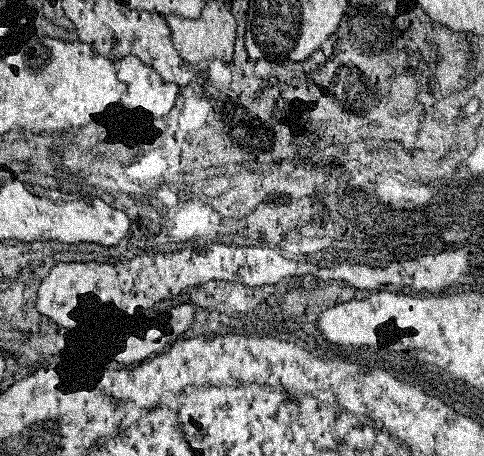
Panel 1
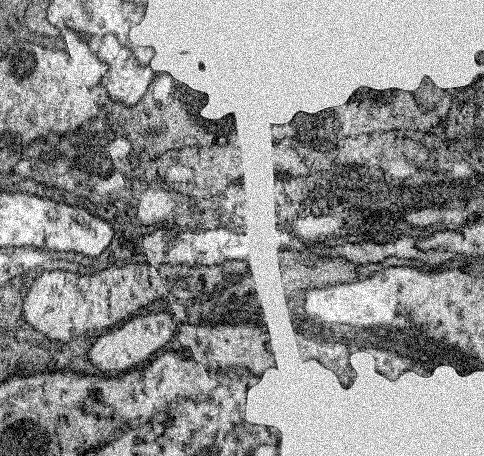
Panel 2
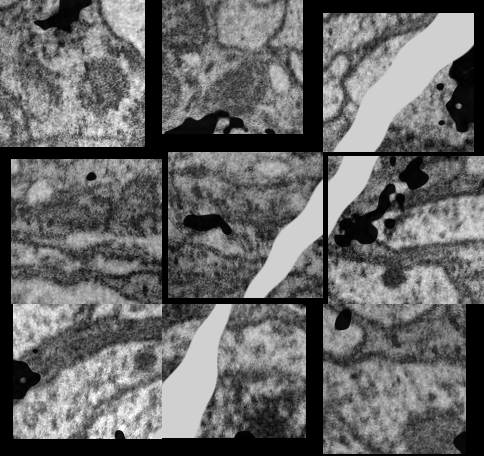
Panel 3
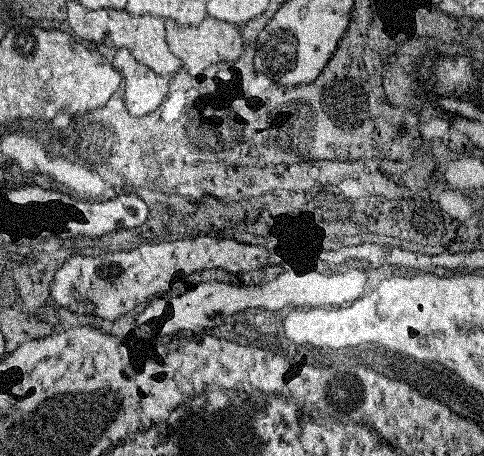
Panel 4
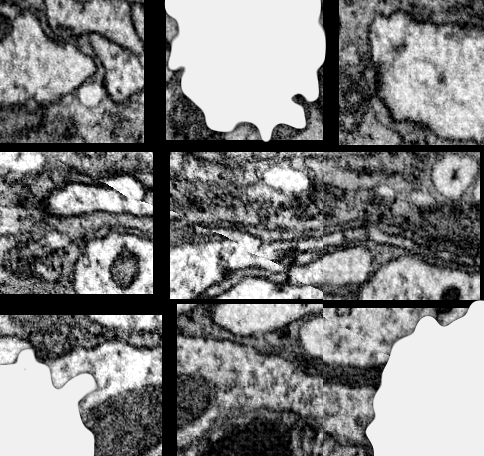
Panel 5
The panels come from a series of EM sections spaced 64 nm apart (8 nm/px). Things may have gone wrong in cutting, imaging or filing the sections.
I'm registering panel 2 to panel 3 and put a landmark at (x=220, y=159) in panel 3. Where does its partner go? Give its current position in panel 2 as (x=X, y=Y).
(x=230, y=167)

